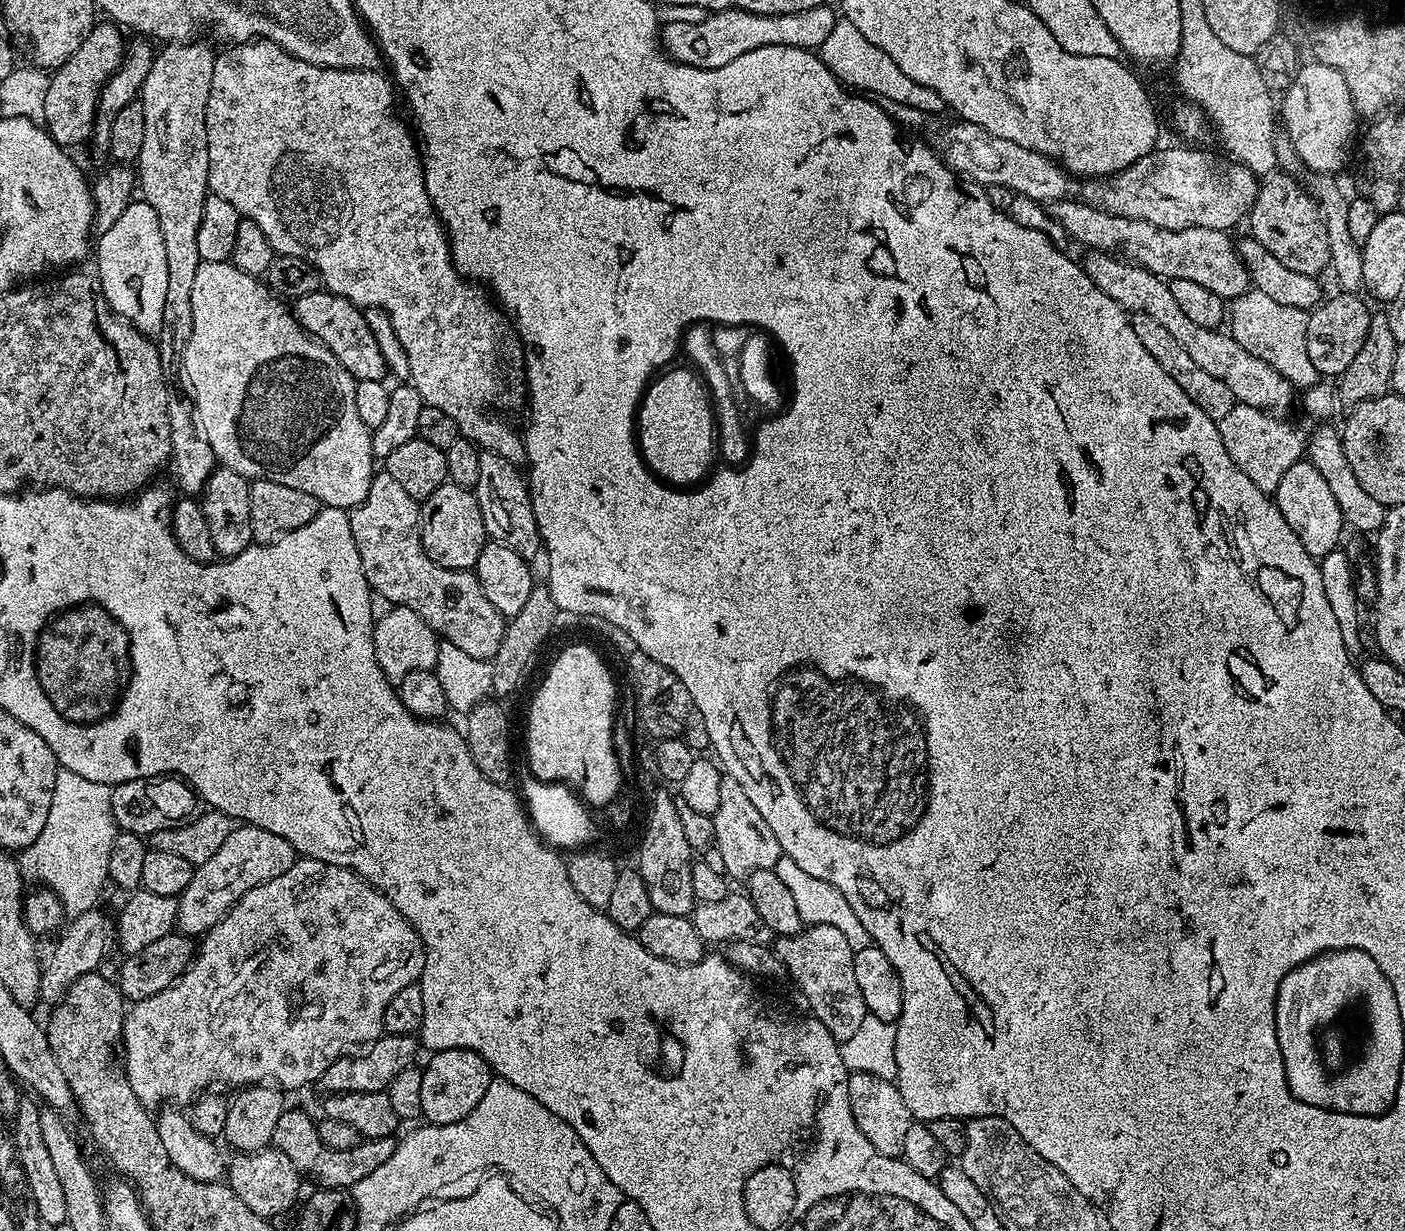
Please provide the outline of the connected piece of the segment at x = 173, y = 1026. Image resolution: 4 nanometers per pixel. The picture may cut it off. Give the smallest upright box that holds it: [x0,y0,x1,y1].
[122,858,424,1110]

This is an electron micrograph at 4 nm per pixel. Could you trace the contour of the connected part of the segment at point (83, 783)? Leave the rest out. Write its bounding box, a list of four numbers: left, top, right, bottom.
[19,768,118,917]

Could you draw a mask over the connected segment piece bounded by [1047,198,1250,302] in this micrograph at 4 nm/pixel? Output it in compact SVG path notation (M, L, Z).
M1065 198L1054 200L1047 205L1048 212L1052 215L1052 220L1056 224L1064 227L1064 232L1072 240L1077 240L1080 244L1085 244L1085 249L1093 252L1107 252L1119 254L1125 261L1136 264L1144 268L1150 274L1160 276L1167 282L1176 280L1189 280L1198 282L1198 286L1206 286L1206 290L1214 290L1225 302L1231 302L1243 292L1249 291L1250 281L1246 266L1238 258L1236 245L1233 237L1228 237L1229 233L1222 228L1183 228L1182 230L1166 230L1154 226L1154 222L1142 222L1138 218L1126 218L1125 216L1115 216L1104 211L1103 208L1085 202L1083 199Z

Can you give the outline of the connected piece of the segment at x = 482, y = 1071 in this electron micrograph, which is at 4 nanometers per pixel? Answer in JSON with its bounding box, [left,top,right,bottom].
[421,1048,494,1126]

